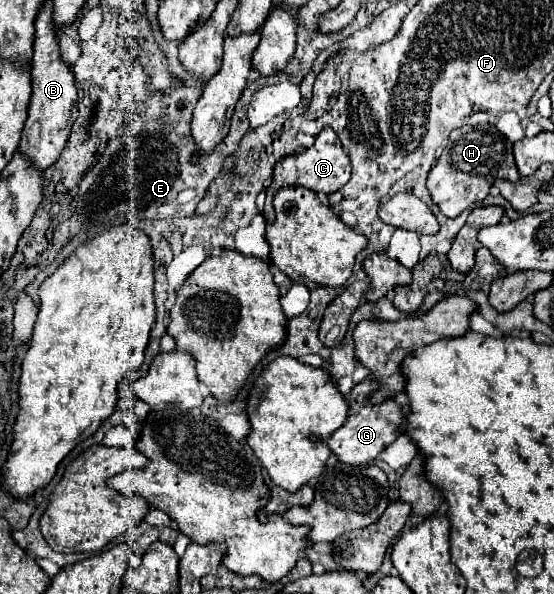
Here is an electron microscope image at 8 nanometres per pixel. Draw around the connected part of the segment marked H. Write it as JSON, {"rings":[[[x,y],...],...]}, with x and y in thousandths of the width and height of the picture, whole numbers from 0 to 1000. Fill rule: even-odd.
{"rings":[[[866,207],[859,214],[830,214],[812,224],[798,264],[773,291],[769,315],[798,362],[827,365],[838,352],[874,338],[895,301],[935,305],[935,281],[924,264],[924,244],[913,231],[906,231],[906,224],[899,224],[892,210]]]}

